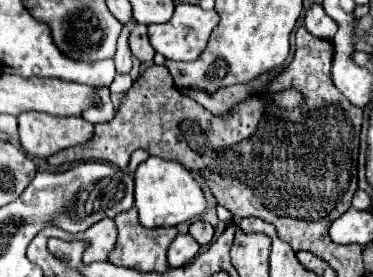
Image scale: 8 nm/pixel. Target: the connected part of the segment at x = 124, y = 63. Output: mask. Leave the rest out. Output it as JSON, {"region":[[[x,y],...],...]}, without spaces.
{"region":[[[126,23],[122,27],[122,33],[118,37],[118,49],[116,49],[116,55],[114,55],[114,63],[116,63],[116,71],[118,73],[128,73],[132,69],[132,53],[130,53],[130,45],[128,45],[128,35],[130,35],[130,29],[134,27],[134,23]]]}

